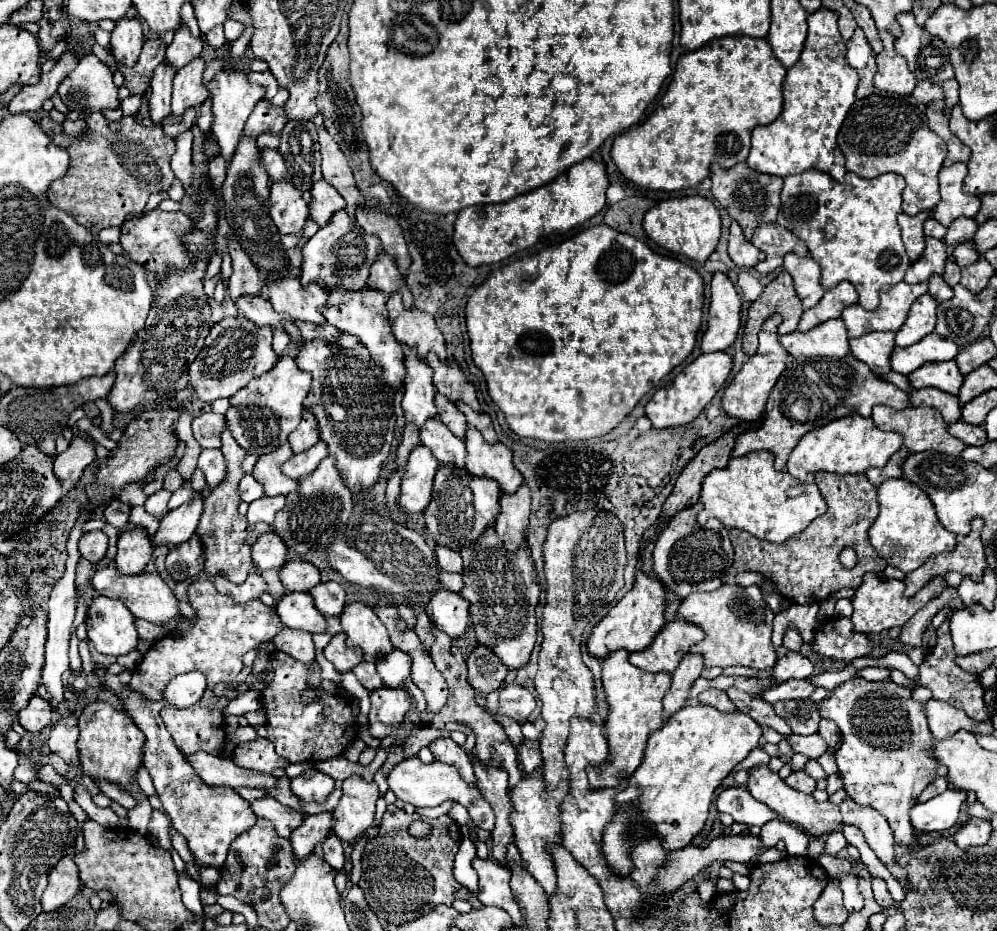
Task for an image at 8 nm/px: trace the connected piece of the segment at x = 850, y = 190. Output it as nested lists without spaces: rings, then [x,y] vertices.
[[[806,170],[802,174],[784,178],[784,188],[780,194],[782,206],[776,222],[806,242],[810,256],[820,264],[820,282],[824,288],[832,288],[838,282],[848,280],[858,292],[858,304],[864,310],[874,310],[878,306],[880,288],[886,284],[898,284],[904,278],[906,268],[910,266],[900,238],[900,226],[896,222],[896,216],[902,212],[902,190],[904,178],[898,174],[882,174],[868,180],[854,172],[848,172],[848,180],[840,184],[834,182],[834,178],[830,178],[830,174],[826,172]]]

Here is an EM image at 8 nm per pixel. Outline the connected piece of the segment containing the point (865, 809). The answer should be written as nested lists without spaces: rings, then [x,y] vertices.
[[[846,796],[844,802],[840,802],[840,812],[846,824],[854,824],[856,828],[864,832],[868,846],[886,864],[892,876],[898,880],[904,880],[906,870],[902,870],[900,866],[894,866],[896,862],[894,860],[894,834],[886,818],[882,818],[882,814],[878,814],[876,810],[870,810],[870,806],[858,806],[850,796]]]

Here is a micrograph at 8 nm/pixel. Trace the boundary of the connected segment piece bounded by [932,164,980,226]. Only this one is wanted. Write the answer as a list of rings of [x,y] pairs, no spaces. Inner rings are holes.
[[[952,164],[948,168],[942,168],[938,174],[940,202],[934,208],[932,216],[942,226],[950,226],[950,222],[960,216],[974,218],[976,212],[980,210],[978,198],[962,192],[962,180],[964,180],[966,172],[968,172],[966,164]]]

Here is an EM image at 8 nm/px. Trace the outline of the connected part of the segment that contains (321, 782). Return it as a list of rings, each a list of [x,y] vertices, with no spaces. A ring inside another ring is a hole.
[[[310,770],[292,780],[292,792],[304,802],[326,802],[334,790],[334,780],[318,770]]]

